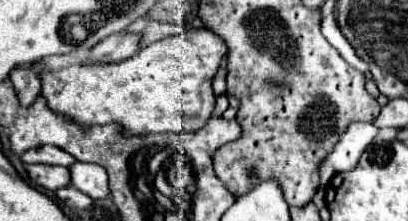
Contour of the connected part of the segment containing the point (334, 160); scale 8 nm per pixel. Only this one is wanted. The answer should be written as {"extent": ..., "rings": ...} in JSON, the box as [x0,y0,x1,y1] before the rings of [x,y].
{"extent":[320,122,378,187],"rings":[[[355,122],[348,125],[346,131],[340,133],[332,153],[328,153],[320,163],[320,185],[324,187],[334,175],[356,167],[364,147],[368,147],[376,135],[378,129],[372,123]]]}

